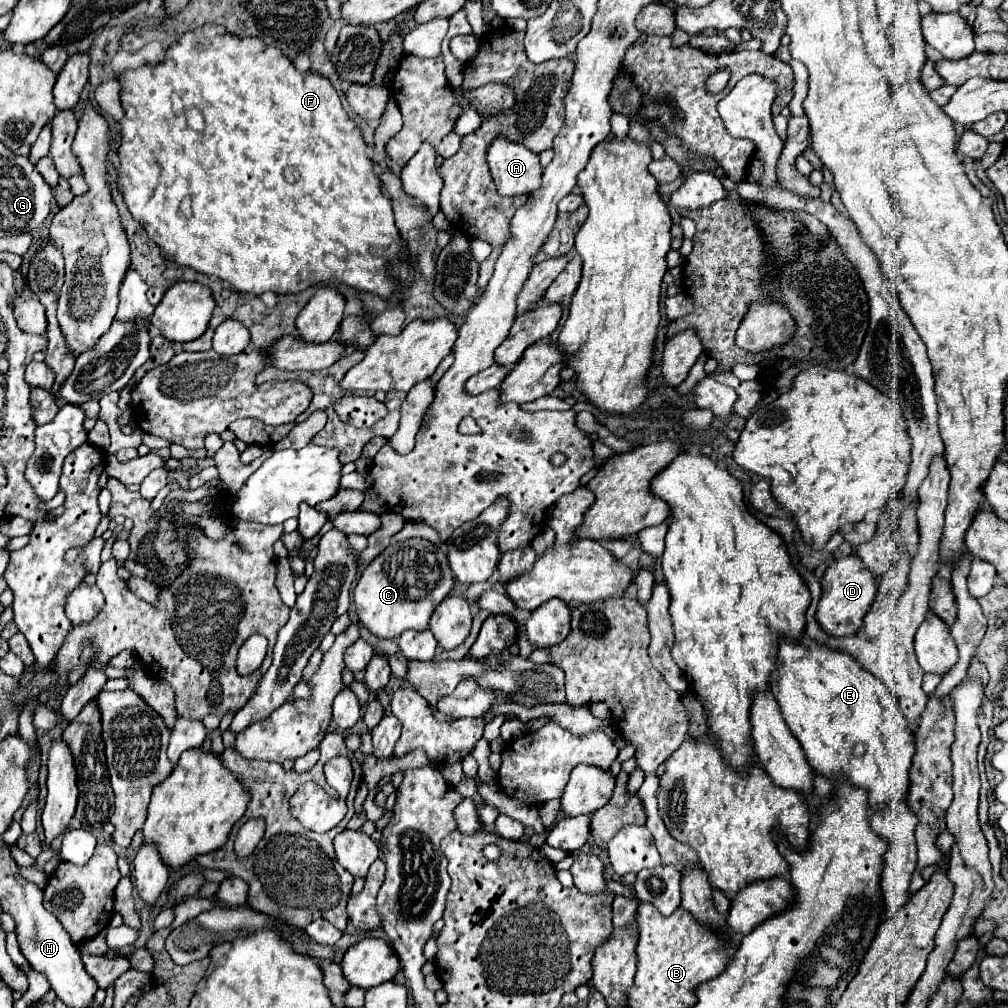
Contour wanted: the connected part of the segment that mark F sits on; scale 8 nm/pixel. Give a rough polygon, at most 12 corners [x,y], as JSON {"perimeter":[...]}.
{"perimeter":[[210,24],[118,80],[164,258],[390,300],[404,258],[324,76]]}

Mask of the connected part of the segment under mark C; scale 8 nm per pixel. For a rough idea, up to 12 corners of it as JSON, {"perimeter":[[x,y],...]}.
{"perimeter":[[394,542],[354,588],[360,624],[398,638],[406,660],[438,648],[426,630],[450,594],[444,548]]}

